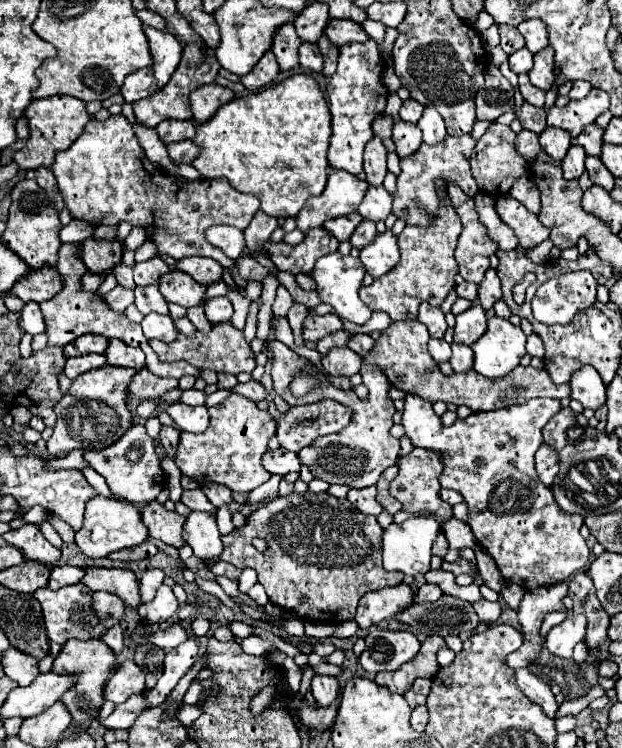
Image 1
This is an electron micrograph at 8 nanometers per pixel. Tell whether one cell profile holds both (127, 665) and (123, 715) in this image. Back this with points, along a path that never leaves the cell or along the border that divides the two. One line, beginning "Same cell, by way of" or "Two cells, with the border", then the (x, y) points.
Two cells, with the border (116, 705), (123, 704), (130, 696), (143, 692), (146, 689)

